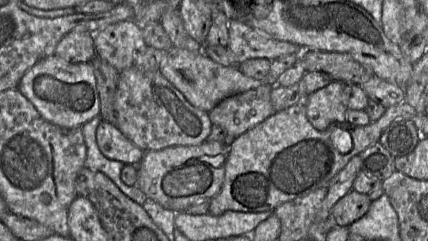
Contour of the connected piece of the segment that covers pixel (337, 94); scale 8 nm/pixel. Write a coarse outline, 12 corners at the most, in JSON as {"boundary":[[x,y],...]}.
{"boundary":[[342,82],[307,96],[306,115],[317,130],[346,122]]}

